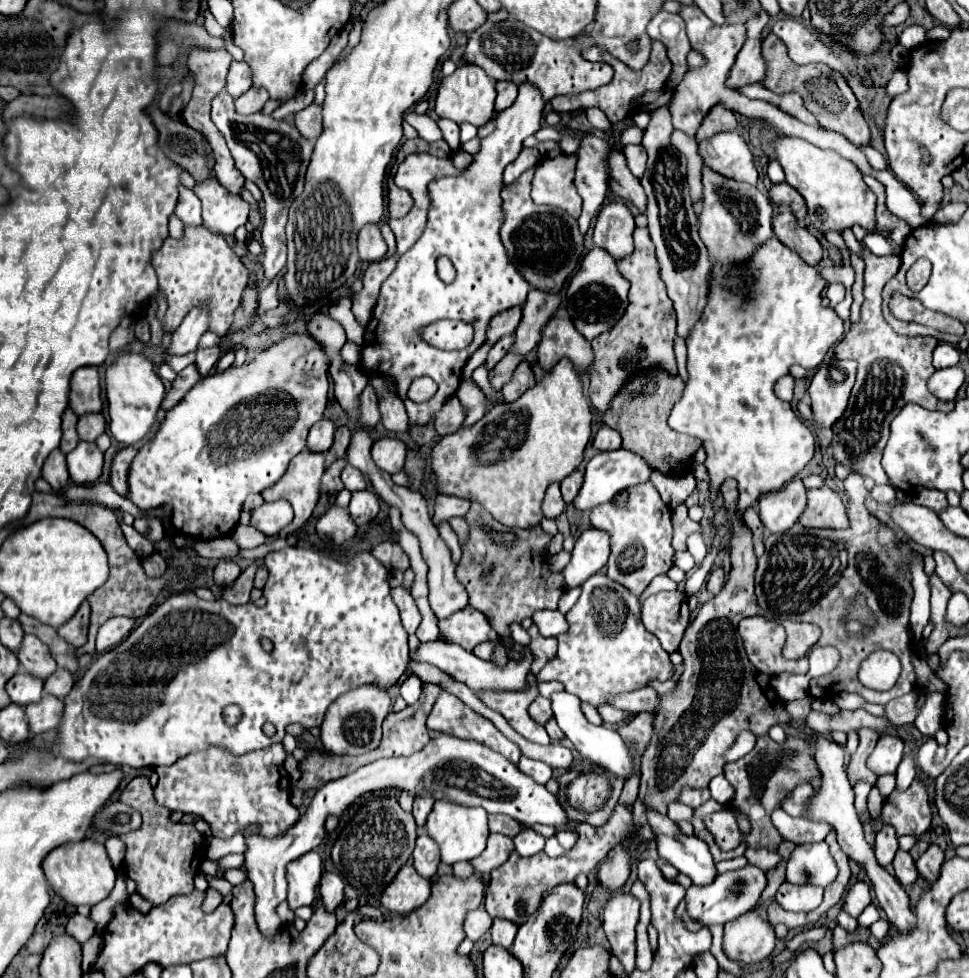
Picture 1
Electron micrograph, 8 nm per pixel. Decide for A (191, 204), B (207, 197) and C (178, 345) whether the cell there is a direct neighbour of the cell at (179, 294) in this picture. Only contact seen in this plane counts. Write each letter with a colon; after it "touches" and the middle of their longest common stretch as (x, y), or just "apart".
A: touches (193, 225)
B: touches (212, 232)
C: touches (189, 312)

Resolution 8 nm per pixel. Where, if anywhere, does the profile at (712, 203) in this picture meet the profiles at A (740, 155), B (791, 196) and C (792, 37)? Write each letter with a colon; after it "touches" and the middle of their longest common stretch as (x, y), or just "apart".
A: touches (729, 178)
B: touches (769, 199)
C: apart

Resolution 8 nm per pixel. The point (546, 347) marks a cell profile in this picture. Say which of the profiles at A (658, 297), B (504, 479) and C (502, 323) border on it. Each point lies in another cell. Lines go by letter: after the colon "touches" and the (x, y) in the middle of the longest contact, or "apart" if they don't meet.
A: touches (592, 356)
B: touches (570, 361)
C: apart

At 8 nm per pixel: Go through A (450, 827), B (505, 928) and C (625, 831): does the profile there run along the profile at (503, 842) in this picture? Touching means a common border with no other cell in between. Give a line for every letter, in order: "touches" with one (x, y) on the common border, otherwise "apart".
A: touches (483, 849)
B: apart
C: touches (500, 864)

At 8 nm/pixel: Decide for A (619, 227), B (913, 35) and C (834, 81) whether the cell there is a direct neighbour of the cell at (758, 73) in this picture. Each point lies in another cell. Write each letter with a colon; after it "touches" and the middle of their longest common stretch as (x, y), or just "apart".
A: apart
B: apart
C: touches (763, 60)

